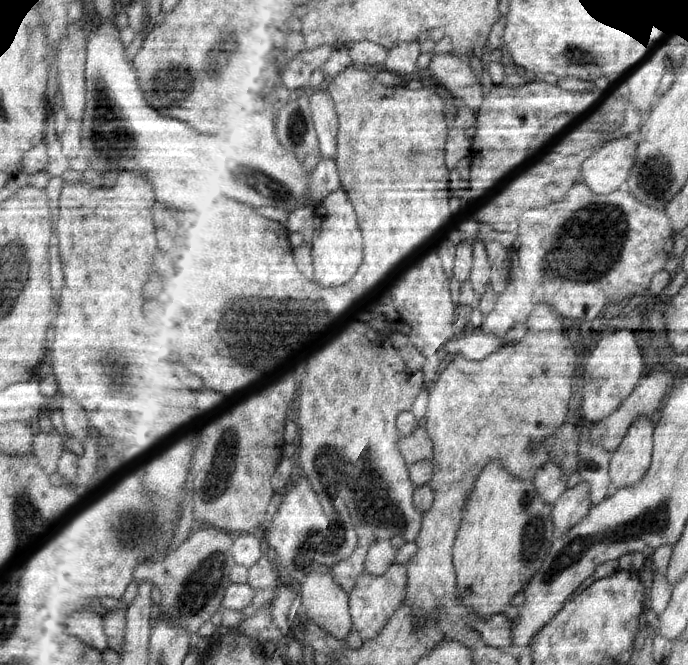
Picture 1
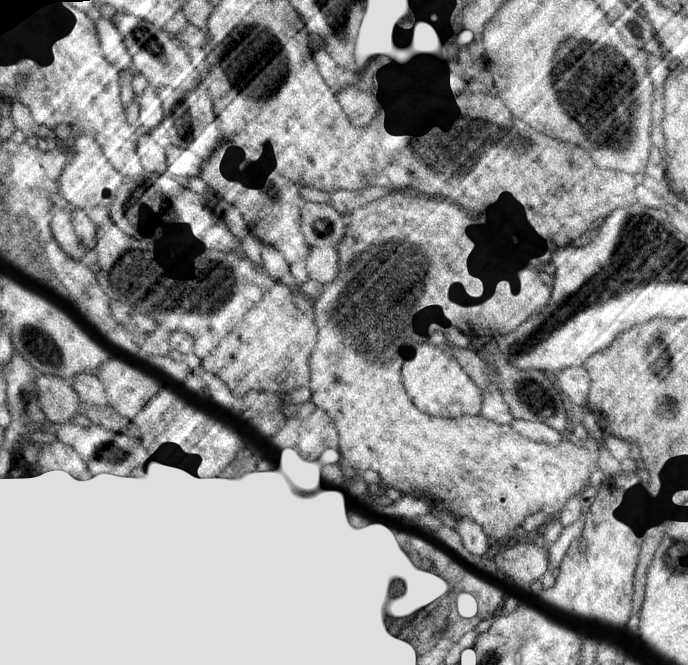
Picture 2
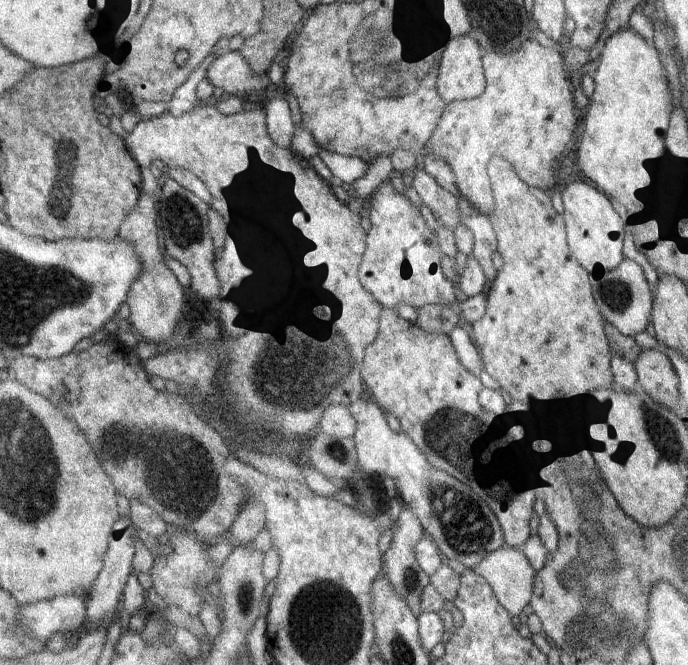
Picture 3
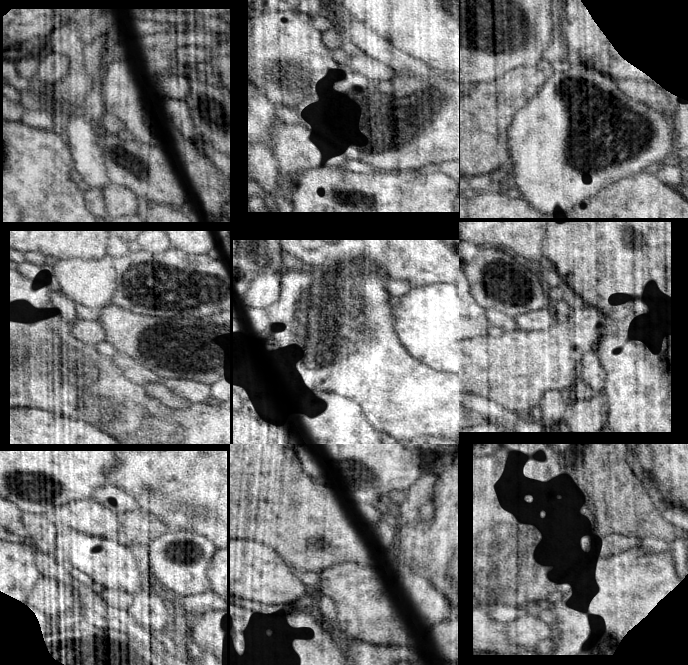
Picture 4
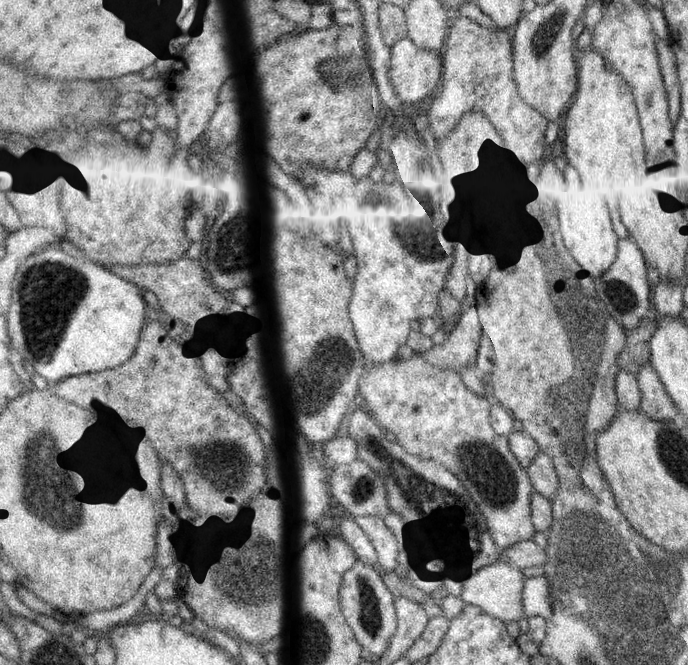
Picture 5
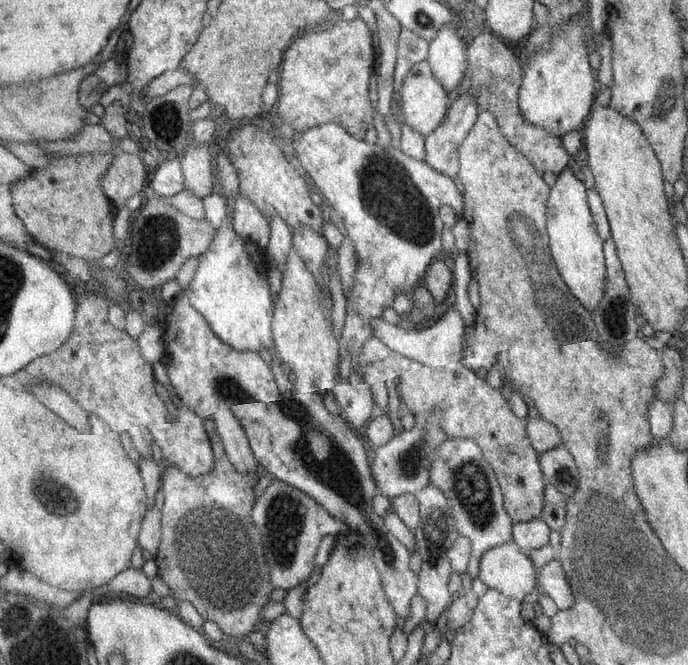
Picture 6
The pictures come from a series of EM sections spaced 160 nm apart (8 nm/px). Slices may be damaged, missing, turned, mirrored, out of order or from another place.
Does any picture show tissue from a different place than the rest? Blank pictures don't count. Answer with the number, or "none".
none

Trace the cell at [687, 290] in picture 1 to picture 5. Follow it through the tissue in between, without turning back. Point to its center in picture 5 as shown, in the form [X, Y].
[603, 140]

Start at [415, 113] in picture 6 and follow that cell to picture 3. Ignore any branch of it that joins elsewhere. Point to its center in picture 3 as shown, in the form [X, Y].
[462, 78]

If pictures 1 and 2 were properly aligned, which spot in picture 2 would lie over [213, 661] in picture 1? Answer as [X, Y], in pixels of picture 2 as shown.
[102, 76]

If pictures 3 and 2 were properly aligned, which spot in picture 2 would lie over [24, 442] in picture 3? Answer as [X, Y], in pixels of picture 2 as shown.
[603, 120]

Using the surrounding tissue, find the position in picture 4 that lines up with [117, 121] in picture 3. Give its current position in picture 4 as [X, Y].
[628, 311]

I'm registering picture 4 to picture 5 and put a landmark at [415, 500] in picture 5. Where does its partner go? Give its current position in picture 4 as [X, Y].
[210, 284]

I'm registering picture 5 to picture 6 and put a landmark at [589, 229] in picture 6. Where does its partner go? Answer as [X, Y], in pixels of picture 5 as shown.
[599, 210]

